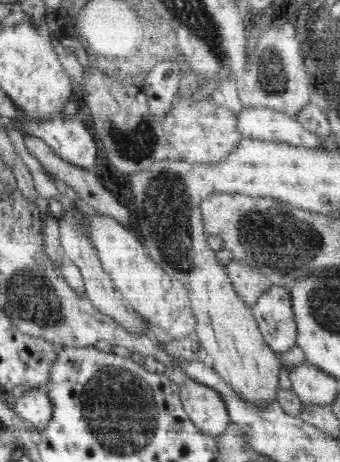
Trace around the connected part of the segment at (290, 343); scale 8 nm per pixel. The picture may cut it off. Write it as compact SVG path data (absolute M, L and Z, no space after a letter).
M270 285L251 305L253 316L266 343L274 352L284 353L296 346L297 325L292 299L283 286Z

